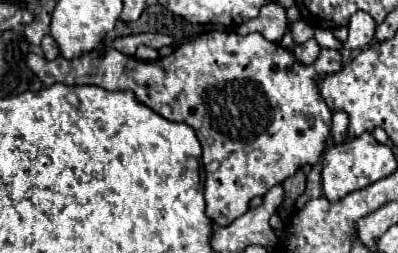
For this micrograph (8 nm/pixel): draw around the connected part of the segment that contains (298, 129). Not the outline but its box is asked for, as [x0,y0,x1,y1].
[26,30,342,226]

